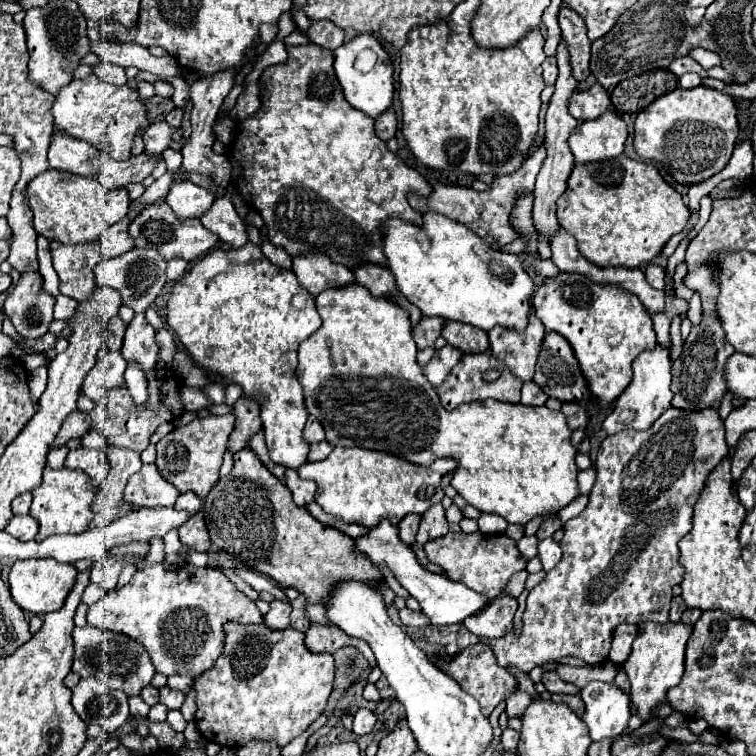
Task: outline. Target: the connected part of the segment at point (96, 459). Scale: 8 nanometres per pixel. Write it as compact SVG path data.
M86 447L70 451L66 457L66 467L84 471L90 477L90 485L94 487L94 491L102 489L102 485L106 483L108 471L110 471L106 455L102 451L86 449Z

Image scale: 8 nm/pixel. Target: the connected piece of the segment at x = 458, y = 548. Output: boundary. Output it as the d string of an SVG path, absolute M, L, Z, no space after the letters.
M480 531L476 533L448 533L440 539L434 539L424 545L424 551L428 555L428 561L442 567L442 573L458 583L464 583L466 587L494 599L508 583L508 579L522 571L526 567L526 561L520 557L516 549L516 541L512 541L506 535L484 535Z

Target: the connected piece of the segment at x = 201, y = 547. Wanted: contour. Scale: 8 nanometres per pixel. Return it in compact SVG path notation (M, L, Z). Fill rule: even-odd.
M200 513L190 517L190 521L186 521L186 525L182 525L182 529L178 529L178 535L180 535L182 545L186 545L198 553L208 553L210 537L208 537L208 529L206 529Z

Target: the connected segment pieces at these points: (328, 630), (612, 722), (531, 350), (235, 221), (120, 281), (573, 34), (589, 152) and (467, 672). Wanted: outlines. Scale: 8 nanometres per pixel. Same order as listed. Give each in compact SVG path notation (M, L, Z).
M312 623L310 629L304 633L304 643L306 643L306 647L308 647L312 653L334 653L334 651L338 651L340 647L354 645L354 647L358 647L358 651L366 657L366 661L368 661L372 667L376 667L374 653L372 653L372 649L370 649L370 645L366 645L366 641L358 641L358 639L342 633L342 629L332 627L332 625Z
M592 681L580 691L580 697L586 705L582 721L588 727L592 741L616 739L626 731L630 699L626 693L618 691L614 683Z
M532 309L528 319L528 335L496 325L488 331L490 351L498 361L508 365L516 377L520 377L522 381L530 381L534 375L534 365L542 347L544 333L546 329Z
M228 197L216 199L200 221L206 229L210 229L214 235L218 235L224 243L230 243L232 247L242 247L248 241L244 221L238 217L232 199Z
M134 247L132 251L120 255L120 257L100 261L94 269L96 285L110 285L112 289L116 289L122 295L124 305L128 305L130 309L140 313L140 311L146 311L154 303L158 293L162 291L162 287L166 283L166 265L168 265L168 261L156 249Z
M562 5L558 13L558 25L562 29L560 37L570 53L572 75L576 81L584 81L590 75L588 63L590 63L590 43L592 43L586 35L584 19L570 7Z
M614 111L602 113L602 117L580 123L568 137L568 145L576 163L590 163L612 159L624 153L624 141L628 137L626 123Z
M476 643L476 645L472 645L472 647L468 647L468 649L464 649L460 655L456 655L454 659L450 659L450 661L446 661L446 663L438 663L466 693L470 693L478 703L480 703L480 707L482 707L482 713L488 717L490 713L492 713L492 709L500 703L500 701L504 701L510 693L514 693L516 689L518 689L518 685L516 685L516 679L504 669L504 667L500 667L498 663L496 663L496 657L494 657L494 653L492 653L492 649L488 647L488 645L484 645L484 643Z

